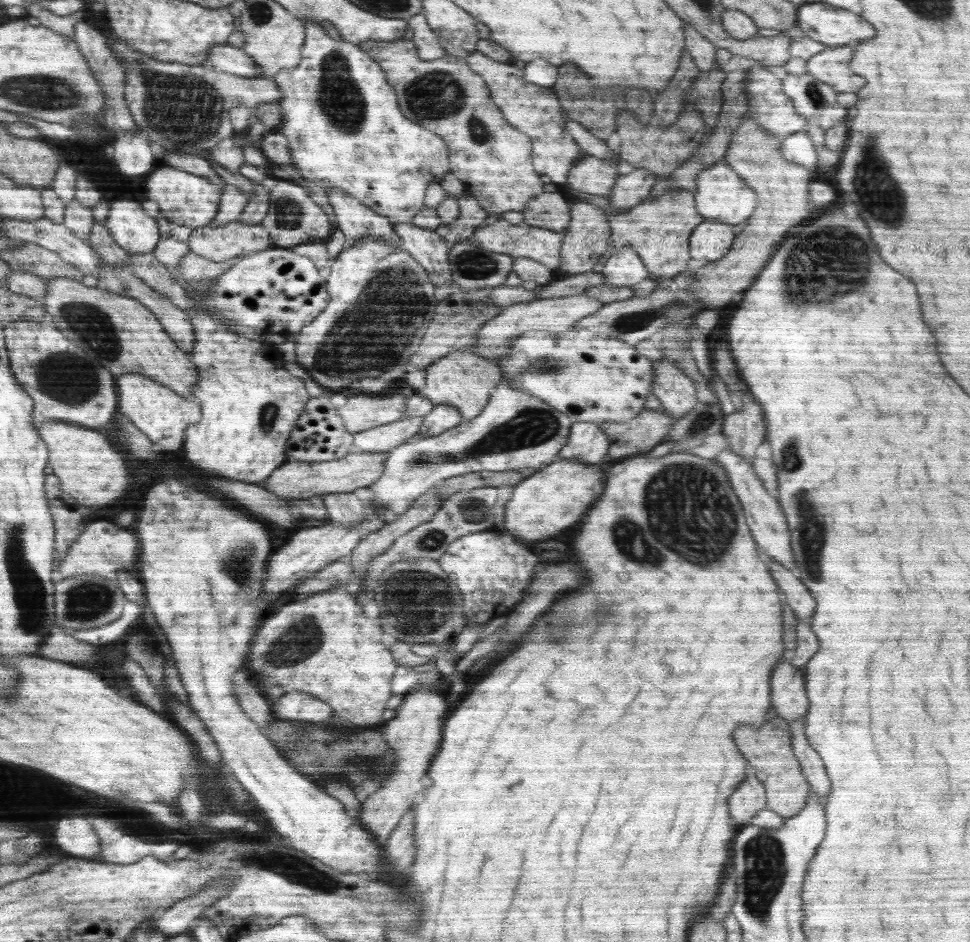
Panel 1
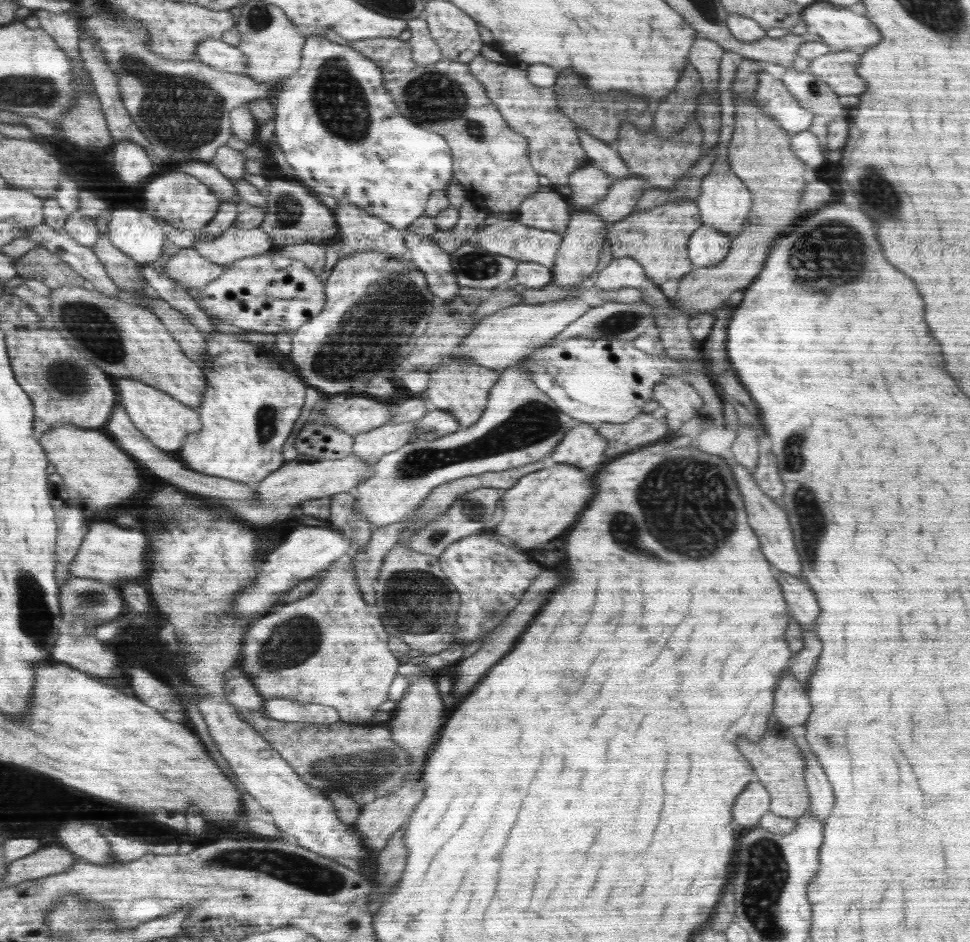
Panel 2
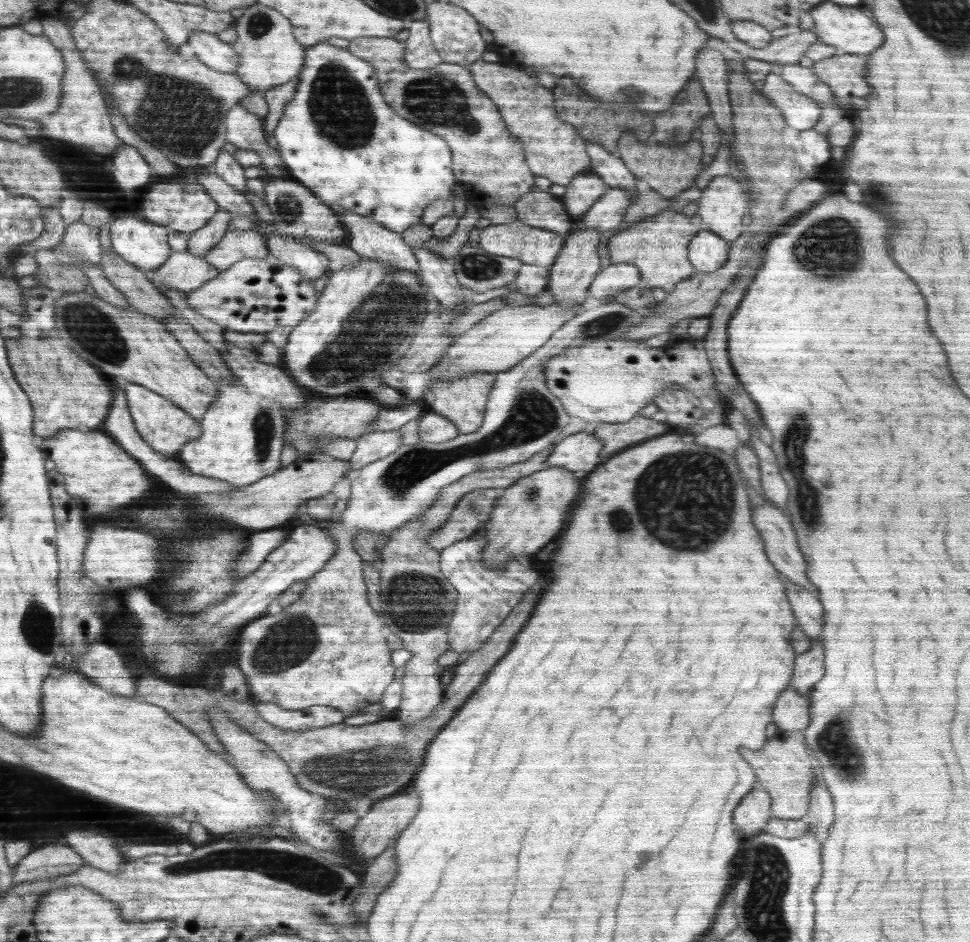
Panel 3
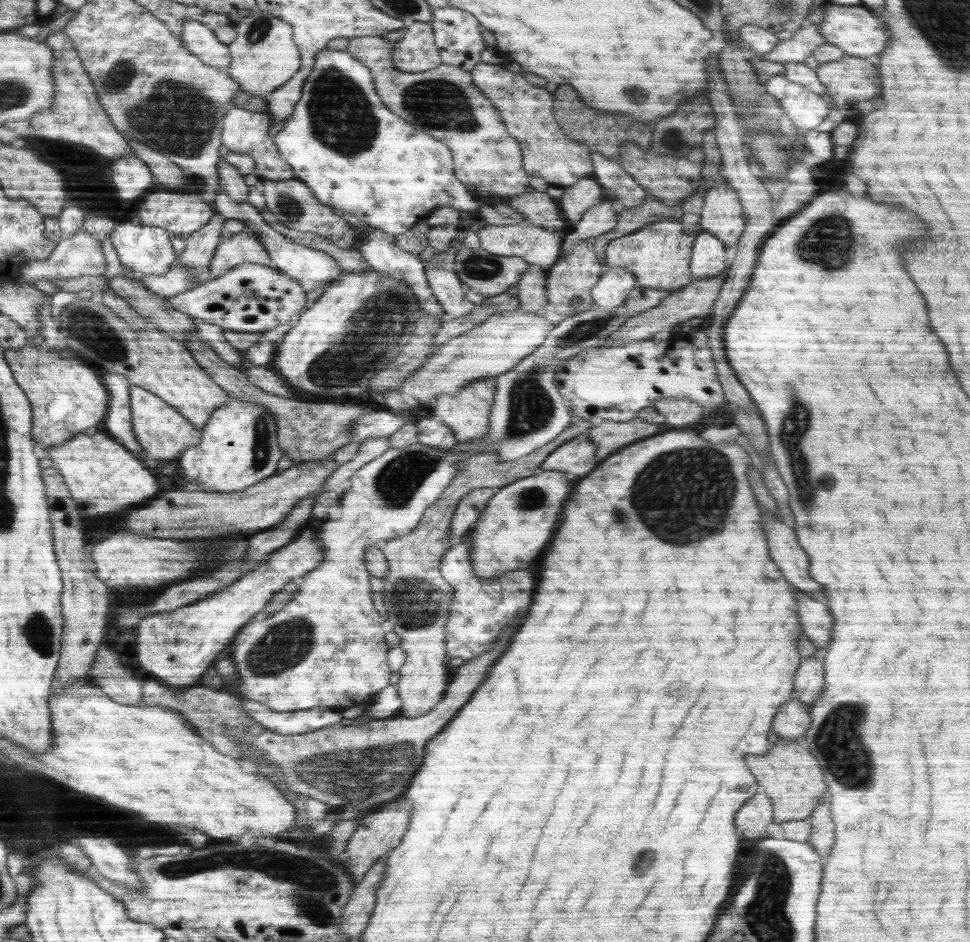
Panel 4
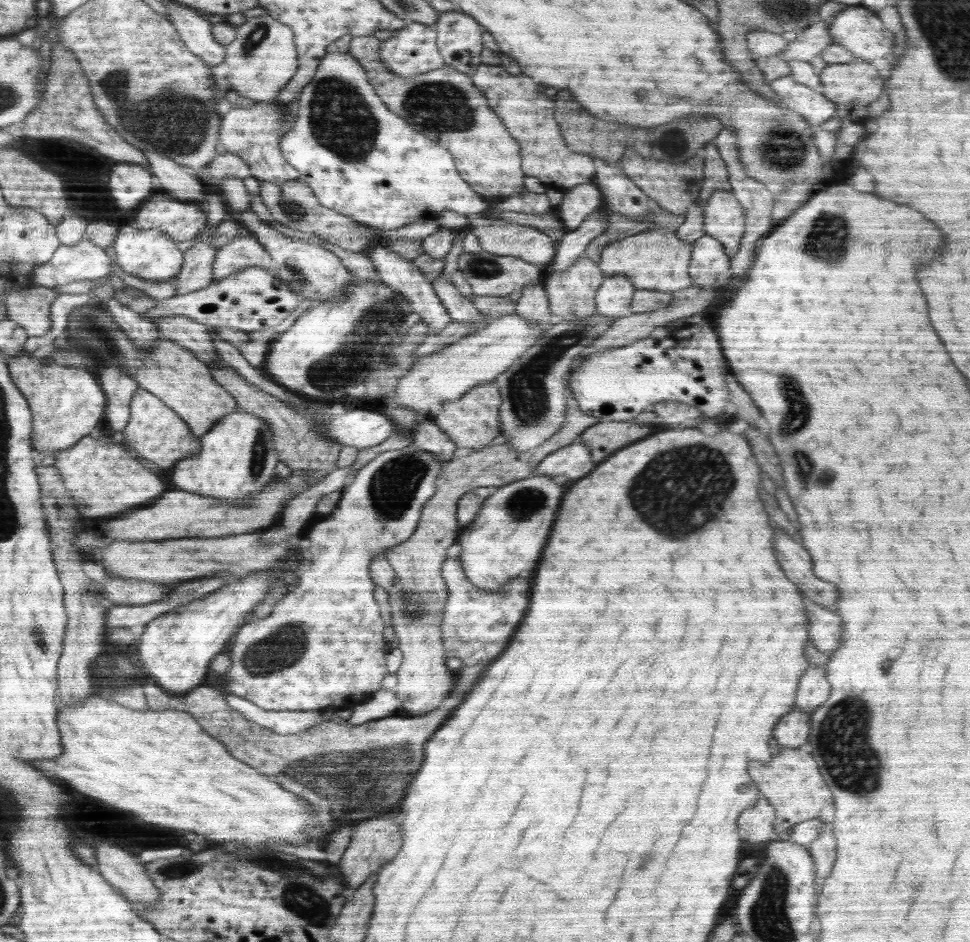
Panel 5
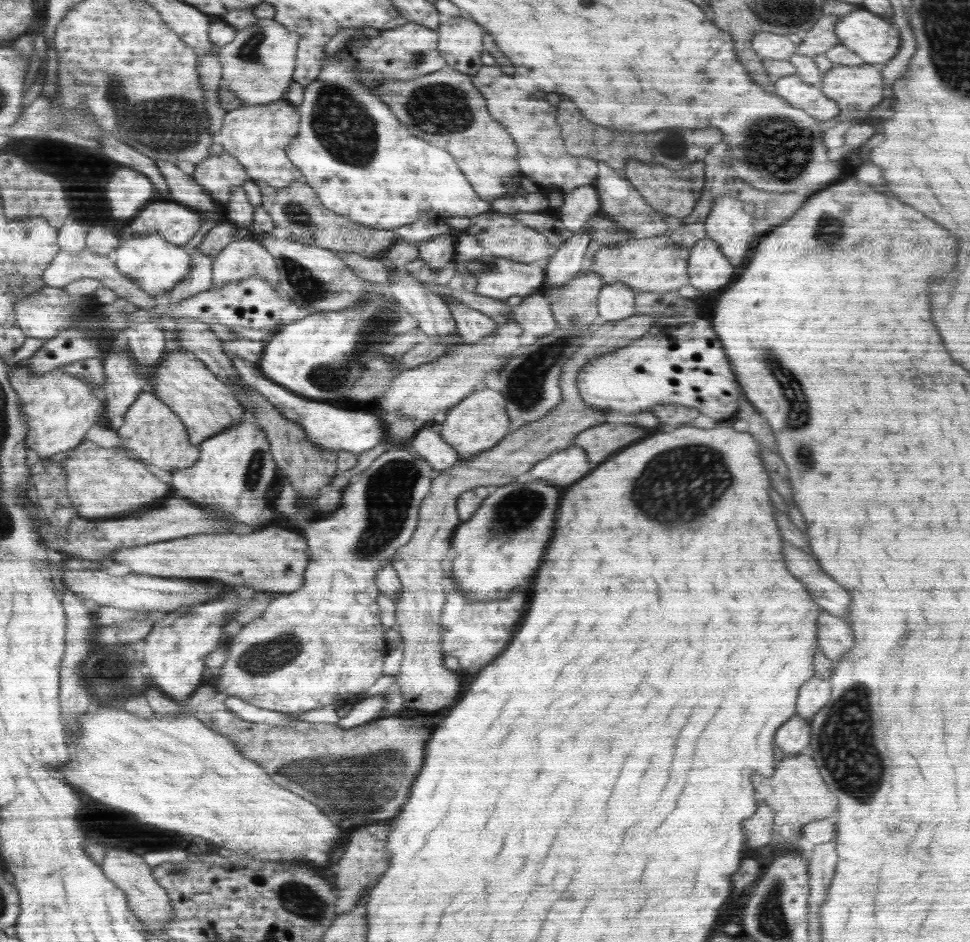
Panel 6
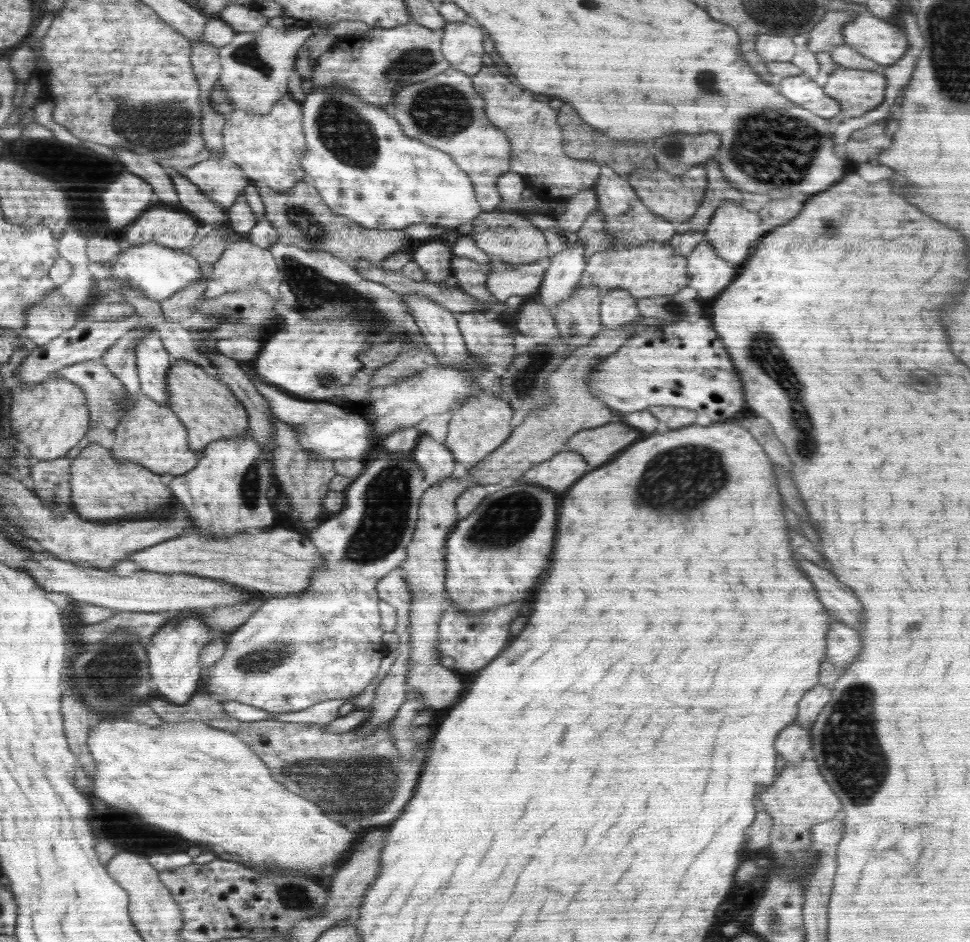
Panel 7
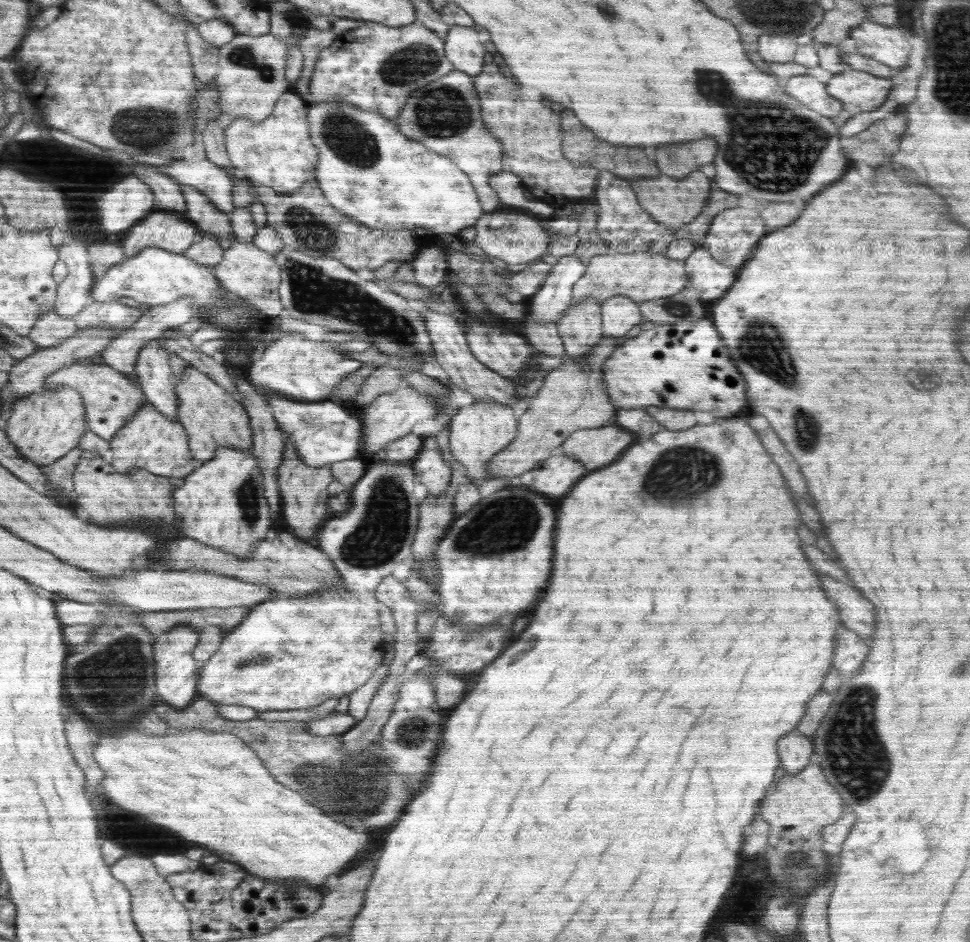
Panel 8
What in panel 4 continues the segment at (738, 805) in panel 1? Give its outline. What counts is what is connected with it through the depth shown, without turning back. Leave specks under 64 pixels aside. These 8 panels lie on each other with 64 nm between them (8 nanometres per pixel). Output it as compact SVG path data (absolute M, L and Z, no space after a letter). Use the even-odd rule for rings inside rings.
M763 790L750 798L736 814L736 826L742 828L742 837L749 840L770 836L773 825L773 805Z

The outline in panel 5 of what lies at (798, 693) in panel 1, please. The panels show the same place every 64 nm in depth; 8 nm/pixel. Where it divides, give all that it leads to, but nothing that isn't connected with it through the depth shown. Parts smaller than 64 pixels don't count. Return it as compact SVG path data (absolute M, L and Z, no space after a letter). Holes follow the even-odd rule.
M794 706L786 716L780 718L780 722L774 728L774 738L780 748L807 748L807 741L810 737L810 721L811 716L802 712L798 706Z

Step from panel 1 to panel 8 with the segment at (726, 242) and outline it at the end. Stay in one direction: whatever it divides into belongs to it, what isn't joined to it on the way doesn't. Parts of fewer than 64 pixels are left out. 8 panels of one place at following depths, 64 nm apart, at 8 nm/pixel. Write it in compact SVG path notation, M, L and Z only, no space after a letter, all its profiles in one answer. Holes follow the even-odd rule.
M704 246L696 248L691 254L683 262L689 279L687 288L692 290L702 302L714 302L722 298L737 279L737 271L732 267L719 264L719 261L709 256L710 252Z

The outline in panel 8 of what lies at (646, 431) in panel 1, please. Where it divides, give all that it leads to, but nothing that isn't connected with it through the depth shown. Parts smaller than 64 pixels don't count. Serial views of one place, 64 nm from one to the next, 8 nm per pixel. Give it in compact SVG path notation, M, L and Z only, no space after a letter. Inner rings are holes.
M611 423L602 428L573 432L560 445L558 453L572 456L587 470L598 470L618 460L634 440L634 434Z

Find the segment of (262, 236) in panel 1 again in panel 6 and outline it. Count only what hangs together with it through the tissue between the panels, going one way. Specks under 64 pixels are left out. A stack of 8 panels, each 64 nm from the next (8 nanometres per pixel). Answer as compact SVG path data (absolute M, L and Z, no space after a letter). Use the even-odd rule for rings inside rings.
M249 233L239 234L232 242L228 243L222 252L213 259L212 287L210 290L218 291L221 287L231 283L238 283L241 280L248 280L249 277L261 277L277 290L279 285L278 270L274 258L264 246Z

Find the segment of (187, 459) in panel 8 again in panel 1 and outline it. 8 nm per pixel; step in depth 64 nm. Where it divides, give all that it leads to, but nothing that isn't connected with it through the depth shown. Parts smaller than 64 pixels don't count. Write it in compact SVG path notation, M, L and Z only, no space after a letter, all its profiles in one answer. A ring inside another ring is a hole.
M138 372L120 375L119 380L120 412L138 427L157 447L164 450L178 450L185 440L188 426L198 424L201 407L195 398L180 397L164 384L158 384L148 376Z

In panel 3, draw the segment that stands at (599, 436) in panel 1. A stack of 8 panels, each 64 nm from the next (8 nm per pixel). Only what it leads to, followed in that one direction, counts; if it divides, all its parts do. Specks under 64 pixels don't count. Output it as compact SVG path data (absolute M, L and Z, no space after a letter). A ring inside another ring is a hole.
M585 431L563 437L546 459L546 468L566 468L570 472L589 474L600 463L604 444Z

